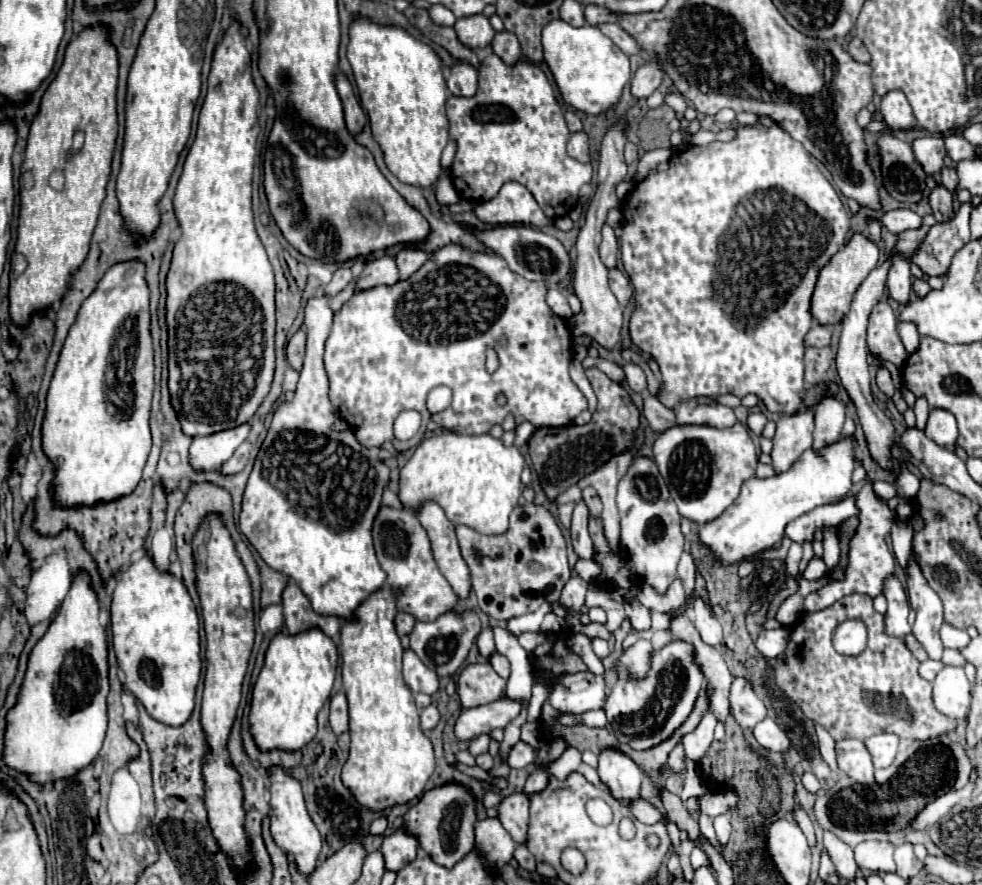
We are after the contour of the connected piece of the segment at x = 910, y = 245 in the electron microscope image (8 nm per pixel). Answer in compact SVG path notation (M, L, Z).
M928 215L928 217L924 217L924 225L920 227L920 229L914 229L914 231L904 231L904 233L900 233L900 239L898 239L898 243L894 245L894 249L892 251L898 251L898 253L902 253L902 255L906 255L908 259L914 255L914 251L918 249L918 245L920 245L920 241L924 239L924 235L926 235L926 231L932 227L936 223L936 219L932 217L932 215Z

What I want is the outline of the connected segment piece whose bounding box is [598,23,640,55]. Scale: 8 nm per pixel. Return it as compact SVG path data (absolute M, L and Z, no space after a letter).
M602 23L602 25L598 25L598 29L600 29L606 37L610 37L610 39L614 41L614 45L618 45L626 55L636 55L636 53L640 51L638 45L636 45L636 41L634 41L622 27L612 25L612 23Z

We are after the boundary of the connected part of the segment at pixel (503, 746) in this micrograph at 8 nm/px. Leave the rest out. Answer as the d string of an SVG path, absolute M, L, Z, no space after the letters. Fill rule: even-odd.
M522 711L522 715L518 715L518 719L514 719L514 723L508 723L504 727L504 741L500 743L500 753L506 759L508 749L520 741L520 727L526 723L526 711Z

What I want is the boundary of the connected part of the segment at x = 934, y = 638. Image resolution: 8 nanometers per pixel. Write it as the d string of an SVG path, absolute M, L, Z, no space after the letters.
M910 561L908 567L910 579L906 581L908 585L908 599L910 607L916 611L916 621L912 625L912 635L918 639L918 643L924 647L928 653L928 659L940 661L944 645L940 639L940 627L944 623L942 619L942 601L936 595L934 589L928 587L926 579L920 573L920 567L916 561Z

